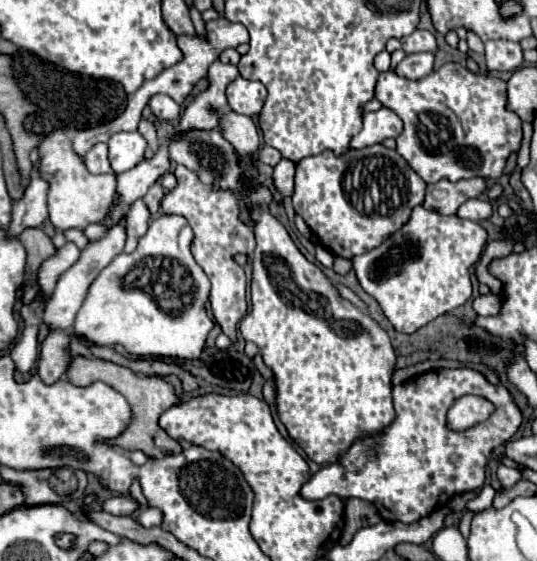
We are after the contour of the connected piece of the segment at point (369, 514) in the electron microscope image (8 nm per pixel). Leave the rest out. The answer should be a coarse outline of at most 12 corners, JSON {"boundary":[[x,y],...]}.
{"boundary":[[351,498],[345,504],[341,542],[381,518],[371,502]]}

